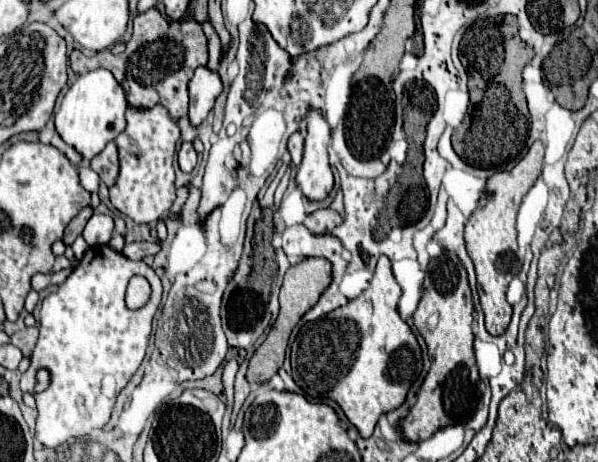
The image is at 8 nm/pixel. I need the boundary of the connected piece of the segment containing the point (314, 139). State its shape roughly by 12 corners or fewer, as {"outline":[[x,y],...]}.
{"outline":[[307,109],[307,137],[297,185],[321,201],[333,189],[327,157],[331,127]]}

